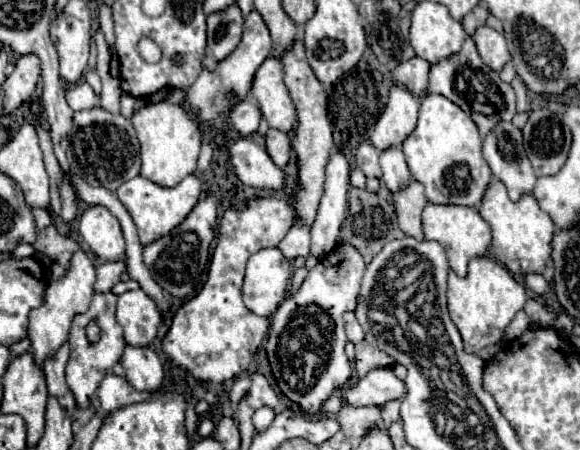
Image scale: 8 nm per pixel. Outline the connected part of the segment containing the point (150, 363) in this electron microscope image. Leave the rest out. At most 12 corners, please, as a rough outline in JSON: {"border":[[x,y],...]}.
{"border":[[127,344],[121,364],[137,390],[161,390],[163,364],[149,346]]}

